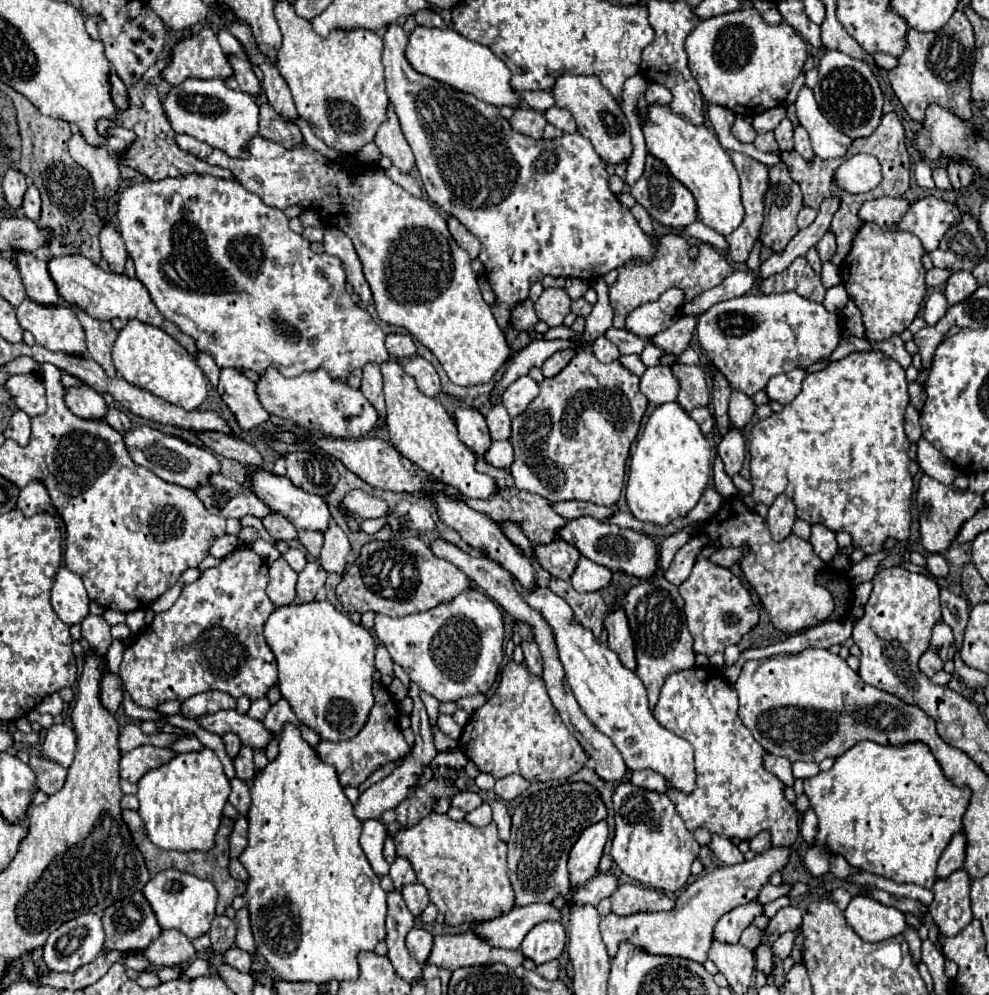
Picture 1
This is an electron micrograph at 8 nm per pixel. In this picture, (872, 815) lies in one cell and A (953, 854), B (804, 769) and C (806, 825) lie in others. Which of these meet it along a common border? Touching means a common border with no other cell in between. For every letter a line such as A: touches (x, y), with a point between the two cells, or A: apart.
A: touches (943, 851)
B: touches (812, 776)
C: touches (817, 823)

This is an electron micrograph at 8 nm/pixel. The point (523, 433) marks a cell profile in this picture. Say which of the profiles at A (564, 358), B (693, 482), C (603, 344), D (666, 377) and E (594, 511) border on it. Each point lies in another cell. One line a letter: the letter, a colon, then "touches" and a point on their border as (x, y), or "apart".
A: touches (563, 367)
B: touches (632, 448)
C: touches (599, 359)
D: touches (641, 391)
E: touches (586, 501)

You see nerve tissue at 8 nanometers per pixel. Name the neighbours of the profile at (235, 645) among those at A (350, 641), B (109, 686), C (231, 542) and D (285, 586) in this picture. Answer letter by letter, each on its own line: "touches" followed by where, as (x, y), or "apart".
A: touches (269, 646)
B: touches (122, 682)
C: touches (229, 553)
D: touches (266, 588)

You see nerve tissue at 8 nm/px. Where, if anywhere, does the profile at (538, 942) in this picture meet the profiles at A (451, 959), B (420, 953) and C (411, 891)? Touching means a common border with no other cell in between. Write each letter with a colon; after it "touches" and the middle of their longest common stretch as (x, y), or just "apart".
A: touches (522, 953)
B: apart
C: apart

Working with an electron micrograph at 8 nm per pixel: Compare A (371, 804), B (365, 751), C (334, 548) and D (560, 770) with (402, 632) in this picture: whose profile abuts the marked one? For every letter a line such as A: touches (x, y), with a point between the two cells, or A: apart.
A: touches (416, 684)
B: apart
C: apart
D: touches (501, 666)

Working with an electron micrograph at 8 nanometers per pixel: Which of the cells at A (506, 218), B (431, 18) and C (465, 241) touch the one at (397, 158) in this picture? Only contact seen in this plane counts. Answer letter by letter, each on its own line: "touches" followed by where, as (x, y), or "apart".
A: touches (403, 133)
B: apart
C: apart

